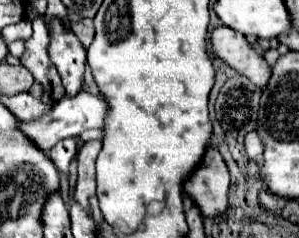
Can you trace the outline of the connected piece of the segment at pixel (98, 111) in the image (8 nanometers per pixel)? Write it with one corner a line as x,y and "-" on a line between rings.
81,91
75,97
63,97
61,101
57,101
53,105
53,111
43,115
41,119
31,121
31,123
21,123
21,129
31,141
37,143
39,149
49,151
55,143
59,143
65,137
81,135
87,129
97,129
97,127
101,129
101,127
105,127
105,117
107,117
107,101
103,101
103,95
101,93
93,95
89,91

